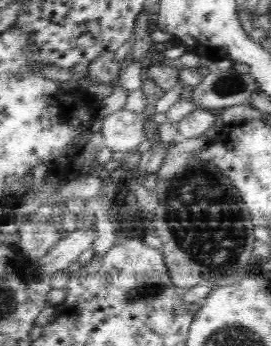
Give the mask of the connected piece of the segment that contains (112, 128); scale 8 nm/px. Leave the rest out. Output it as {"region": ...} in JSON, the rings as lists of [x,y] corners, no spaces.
{"region":[[[126,109],[114,111],[99,121],[103,145],[110,148],[118,157],[126,152],[137,150],[145,138],[142,113]]]}

